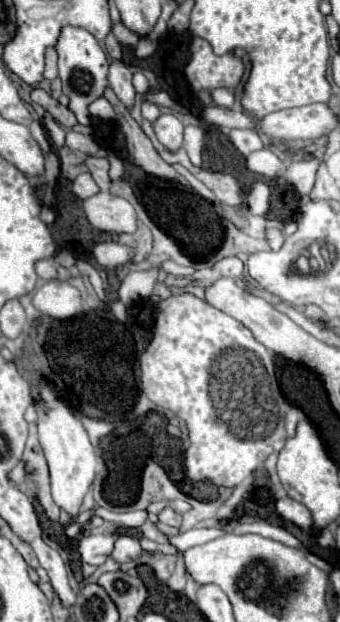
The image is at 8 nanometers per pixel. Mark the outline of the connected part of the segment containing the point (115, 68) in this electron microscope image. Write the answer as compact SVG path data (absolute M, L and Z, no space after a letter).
M112 61L108 81L118 99L126 105L126 109L132 109L136 101L136 91L132 87L132 71L122 61Z

